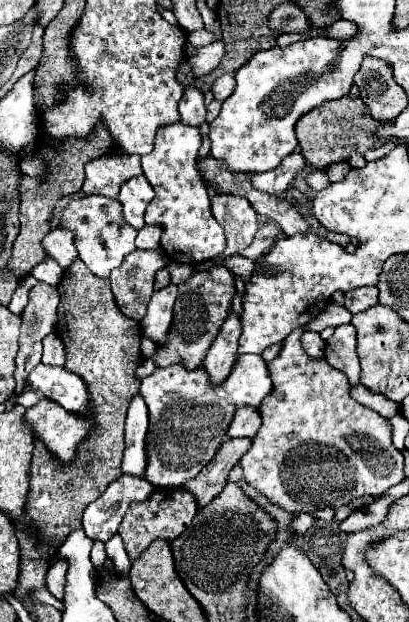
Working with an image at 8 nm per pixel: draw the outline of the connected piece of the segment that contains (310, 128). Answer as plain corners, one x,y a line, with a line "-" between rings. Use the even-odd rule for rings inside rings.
346,95
342,99
322,103
320,107
314,107
306,115
302,115
296,123
296,139
298,139
300,153
304,155
306,163
314,169
324,169
332,163
346,161
352,149
364,153
366,149
376,147
376,143
378,143
376,127
380,127
380,125
382,125
380,121
376,121
368,115
360,97
352,99

